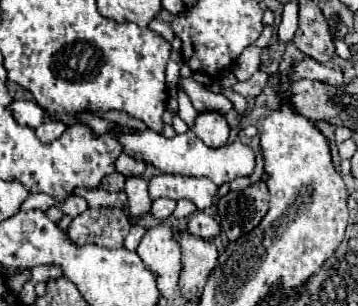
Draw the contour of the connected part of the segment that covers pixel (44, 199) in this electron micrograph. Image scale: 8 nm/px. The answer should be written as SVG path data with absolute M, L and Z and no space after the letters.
M38 193L38 195L28 195L28 201L24 201L24 205L20 207L20 211L30 211L30 209L40 209L40 211L46 211L48 207L52 207L56 203L56 199L44 195L44 193Z

